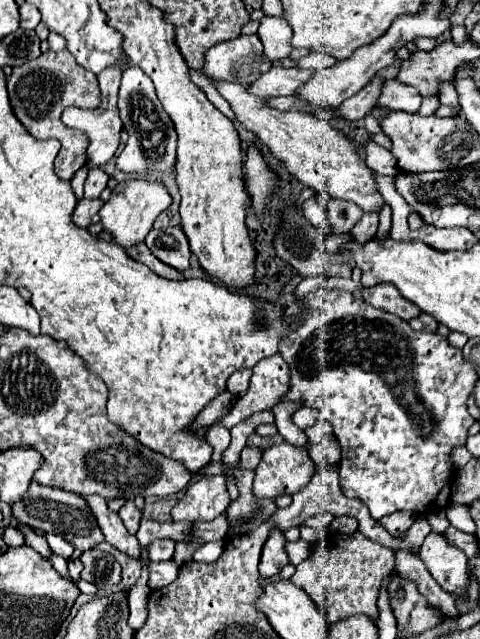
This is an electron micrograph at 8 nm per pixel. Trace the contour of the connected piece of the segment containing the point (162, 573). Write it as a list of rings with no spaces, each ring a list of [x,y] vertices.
[[[164,561],[164,563],[150,563],[150,579],[148,585],[152,589],[166,587],[172,579],[178,577],[180,567],[174,561]]]

